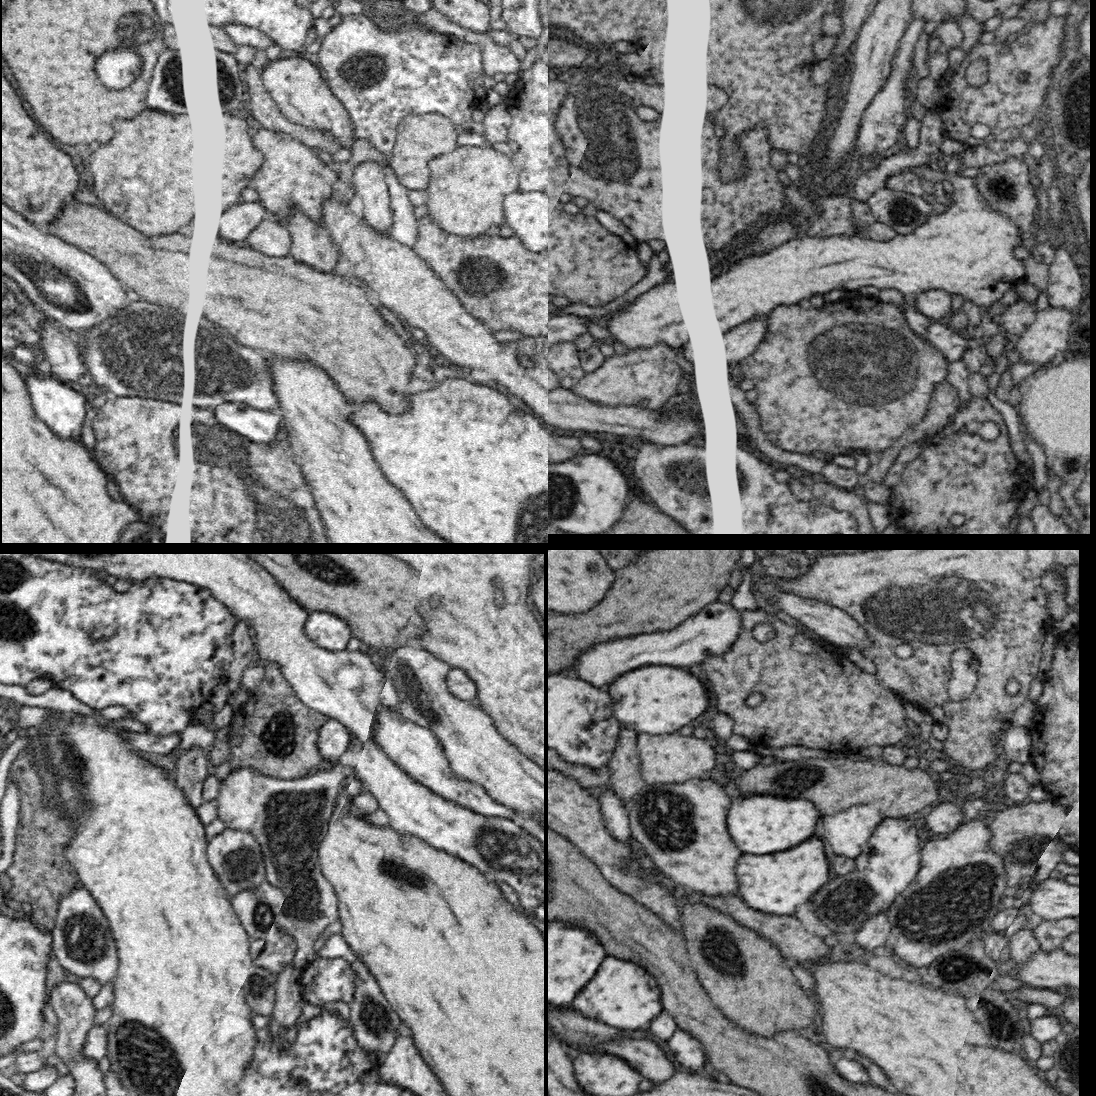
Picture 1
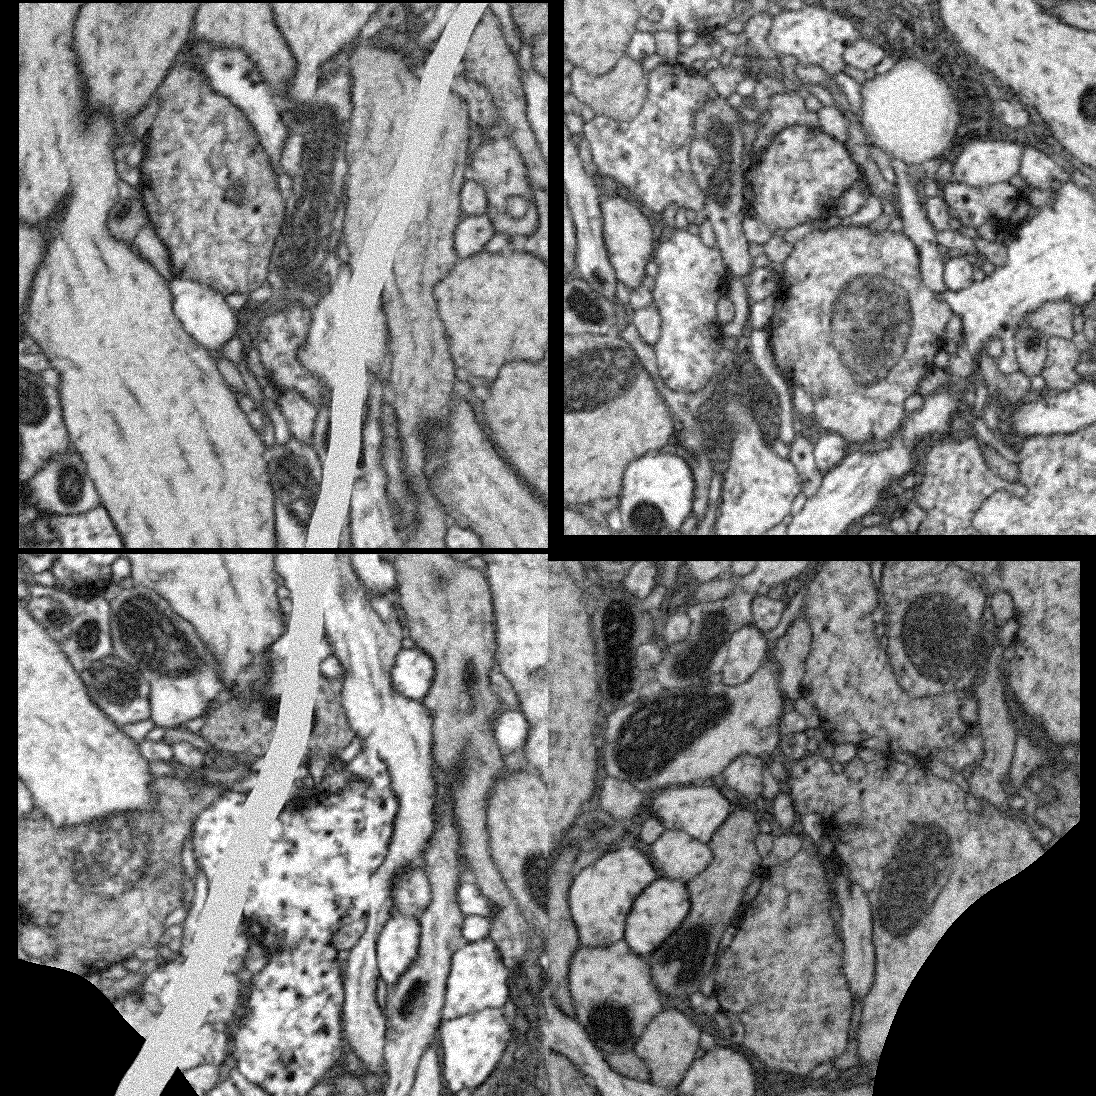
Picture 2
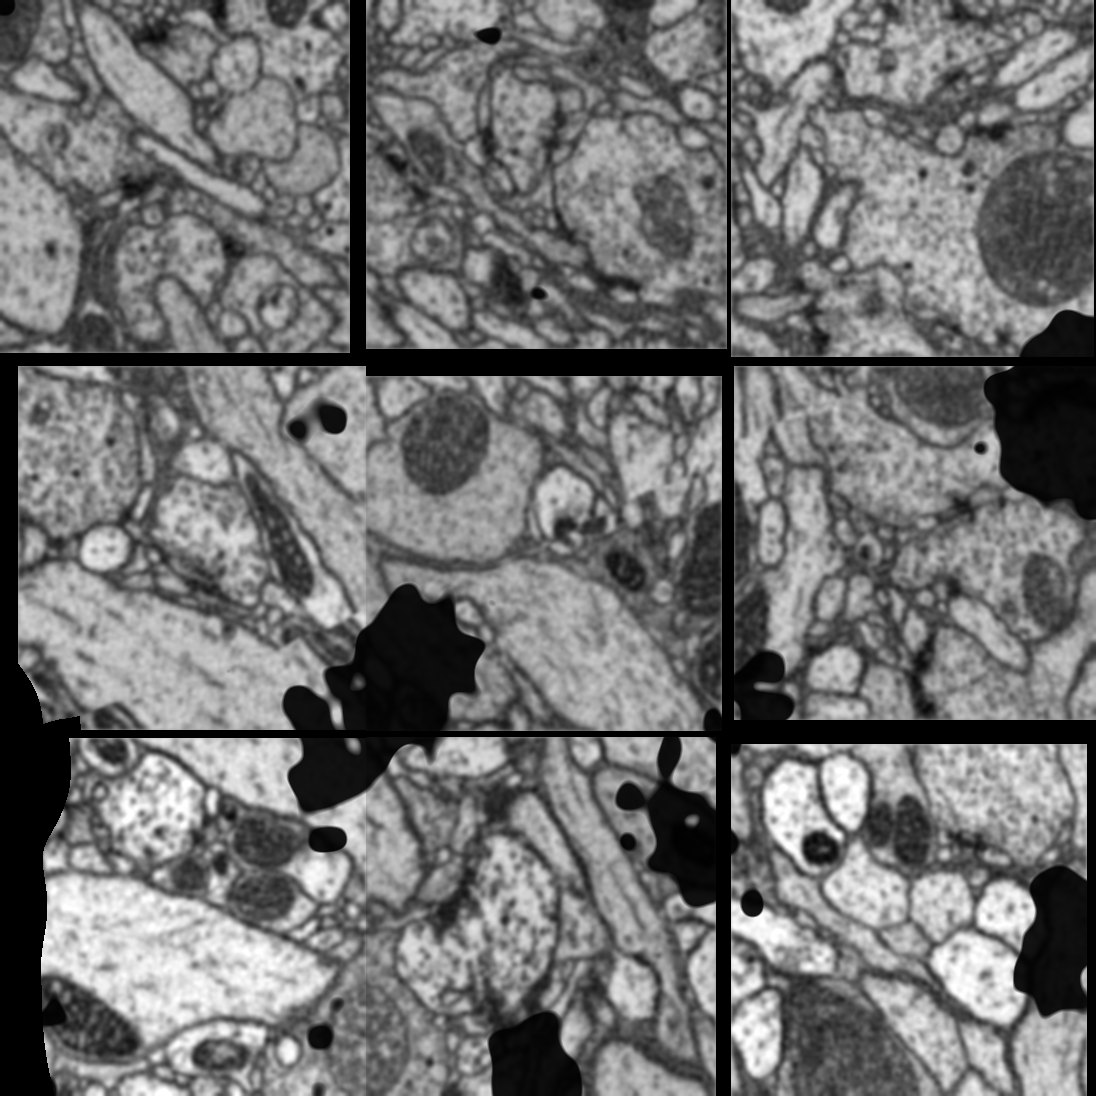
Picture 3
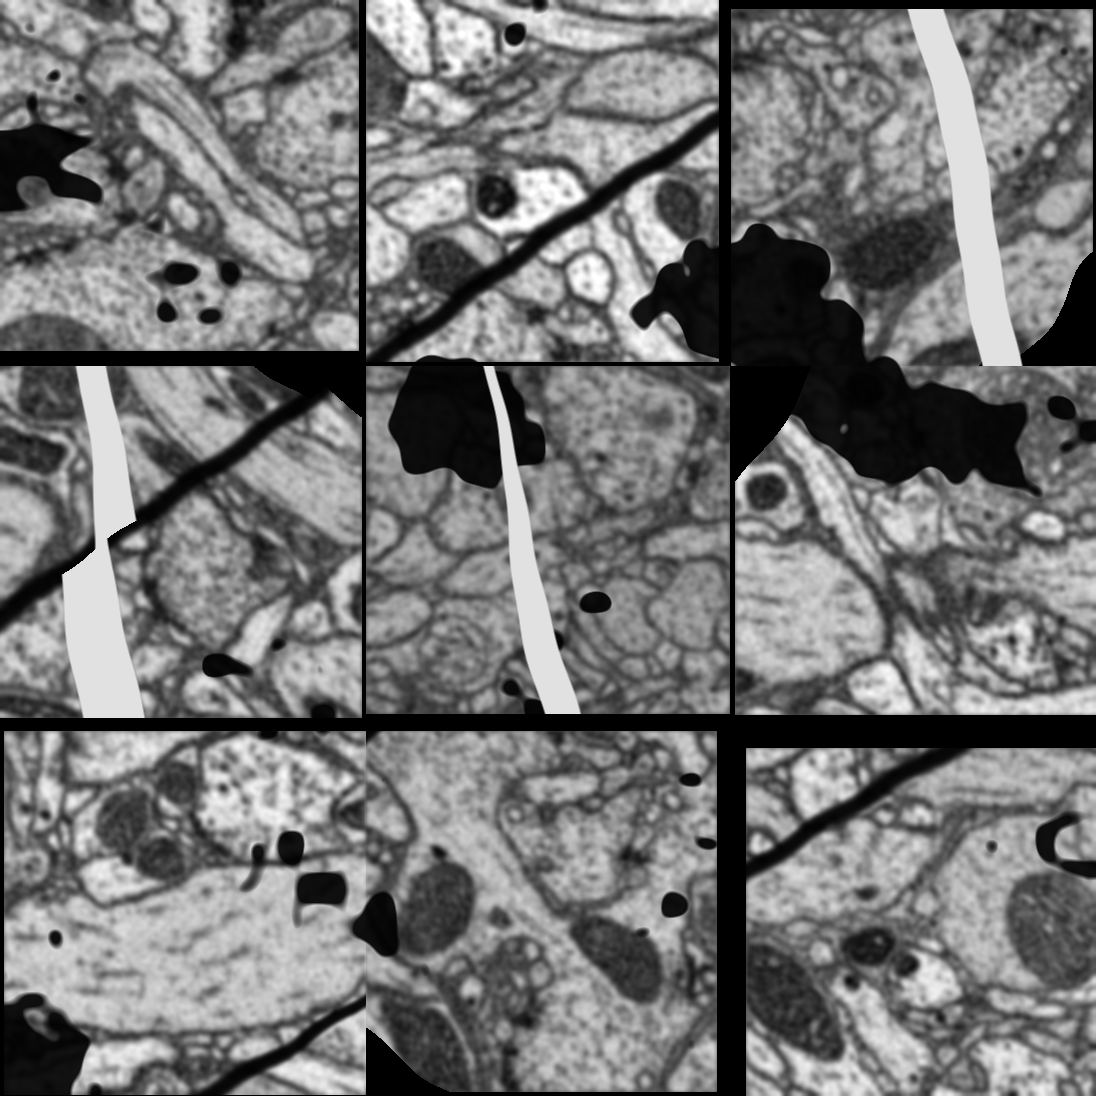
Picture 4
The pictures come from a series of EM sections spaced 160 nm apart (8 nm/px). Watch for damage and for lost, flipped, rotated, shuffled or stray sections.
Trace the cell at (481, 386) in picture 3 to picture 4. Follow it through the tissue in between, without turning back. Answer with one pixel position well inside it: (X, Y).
(1034, 1006)

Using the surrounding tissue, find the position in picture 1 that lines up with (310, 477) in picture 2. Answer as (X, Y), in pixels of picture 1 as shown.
(490, 826)

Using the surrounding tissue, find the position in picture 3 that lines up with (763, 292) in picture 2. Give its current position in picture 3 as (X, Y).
(555, 241)

